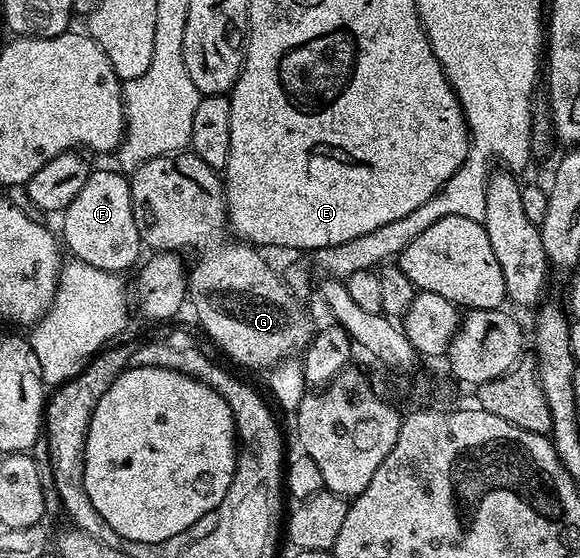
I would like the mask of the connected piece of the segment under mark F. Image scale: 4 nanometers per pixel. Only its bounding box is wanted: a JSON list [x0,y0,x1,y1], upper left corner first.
[62,170,142,273]

